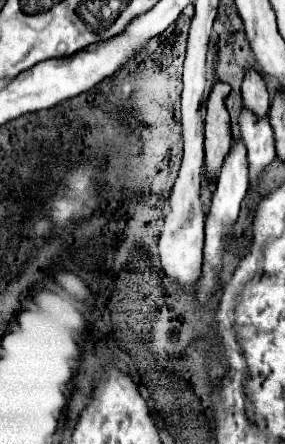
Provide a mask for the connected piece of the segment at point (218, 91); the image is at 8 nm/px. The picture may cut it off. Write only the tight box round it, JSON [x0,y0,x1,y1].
[206,81,230,179]

